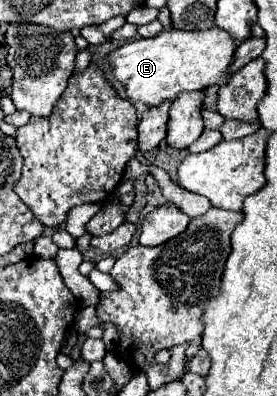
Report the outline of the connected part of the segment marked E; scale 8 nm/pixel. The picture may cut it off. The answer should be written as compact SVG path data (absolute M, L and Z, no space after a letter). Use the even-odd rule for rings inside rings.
M214 26L204 32L164 30L154 38L132 40L114 50L108 58L112 62L114 76L126 86L130 100L158 106L164 100L176 100L182 92L226 84L228 66L234 60L236 48L236 40L228 32Z

